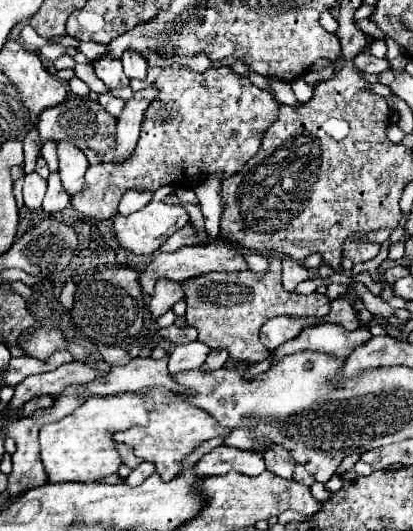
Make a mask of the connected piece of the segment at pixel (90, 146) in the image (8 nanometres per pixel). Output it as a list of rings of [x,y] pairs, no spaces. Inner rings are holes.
[[[69,95],[69,99],[61,103],[61,107],[49,107],[39,115],[37,129],[41,135],[41,143],[45,143],[47,139],[69,141],[87,155],[89,165],[97,165],[115,161],[115,123],[117,119],[113,115],[107,115],[107,111],[103,111],[97,101],[91,101],[89,97]]]

